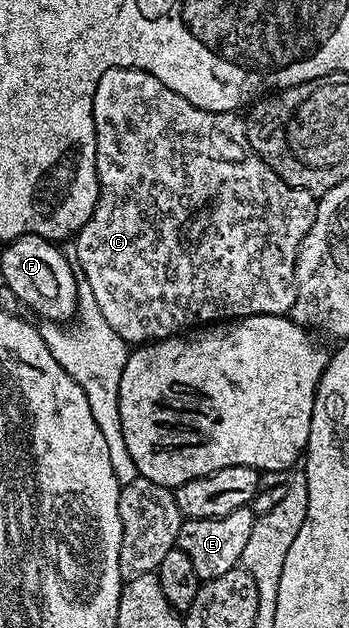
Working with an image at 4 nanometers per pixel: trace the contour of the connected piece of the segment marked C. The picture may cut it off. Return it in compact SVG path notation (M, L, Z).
M114 67L103 74L101 81L97 81L97 93L93 101L93 121L95 122L95 144L97 145L95 164L97 165L97 177L99 178L99 196L95 206L95 215L89 217L89 221L85 221L83 228L74 236L75 255L73 254L73 259L81 272L81 279L88 282L90 288L93 289L93 294L97 299L97 306L101 309L105 321L113 329L113 333L117 333L129 345L142 345L156 339L167 339L170 335L178 335L186 332L188 329L195 329L200 325L210 325L216 321L230 321L244 315L287 315L290 312L291 307L295 303L295 262L299 256L299 247L303 243L305 233L309 233L309 229L313 225L317 199L310 191L290 187L284 179L277 177L277 173L273 173L273 169L269 169L269 165L265 165L265 161L261 161L261 157L255 152L253 145L249 145L246 122L236 112L206 111L189 101L185 101L185 97L173 93L173 89L166 87L157 77L150 75L146 69Z

